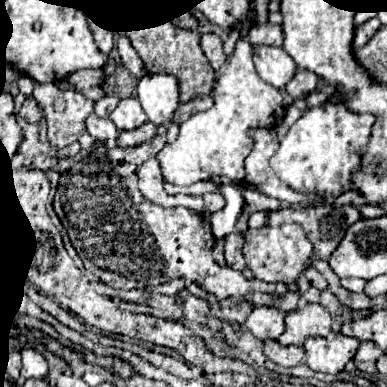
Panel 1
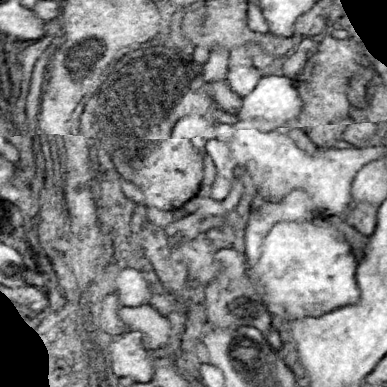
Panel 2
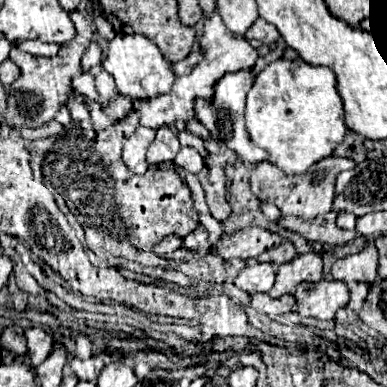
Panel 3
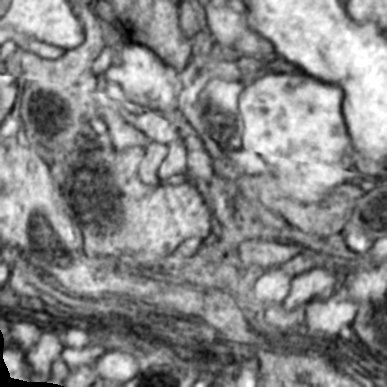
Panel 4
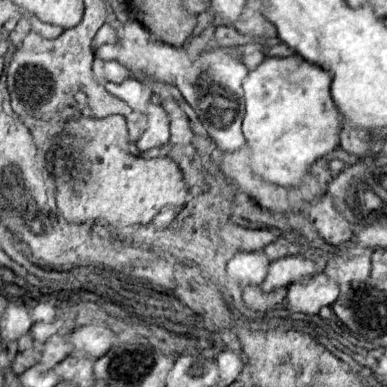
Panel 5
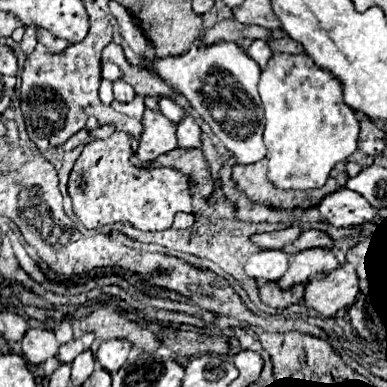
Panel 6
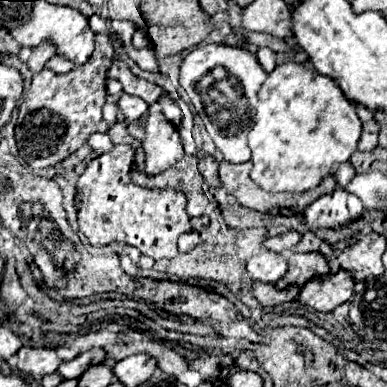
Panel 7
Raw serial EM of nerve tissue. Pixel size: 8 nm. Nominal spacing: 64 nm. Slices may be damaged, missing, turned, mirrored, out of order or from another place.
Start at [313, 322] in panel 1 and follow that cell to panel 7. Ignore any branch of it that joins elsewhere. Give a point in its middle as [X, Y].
[302, 268]

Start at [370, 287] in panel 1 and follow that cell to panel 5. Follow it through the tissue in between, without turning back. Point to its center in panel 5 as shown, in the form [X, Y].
[370, 238]

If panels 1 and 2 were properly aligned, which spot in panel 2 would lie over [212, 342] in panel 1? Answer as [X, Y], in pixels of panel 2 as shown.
[88, 246]

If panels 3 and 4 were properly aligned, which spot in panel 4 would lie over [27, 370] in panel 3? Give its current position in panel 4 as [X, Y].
[15, 359]

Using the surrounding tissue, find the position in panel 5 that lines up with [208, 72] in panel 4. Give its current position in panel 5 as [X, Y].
[211, 55]

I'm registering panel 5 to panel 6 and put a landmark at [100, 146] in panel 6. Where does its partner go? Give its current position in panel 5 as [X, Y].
[93, 126]

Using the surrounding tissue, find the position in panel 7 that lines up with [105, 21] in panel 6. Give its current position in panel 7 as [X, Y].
[107, 41]

